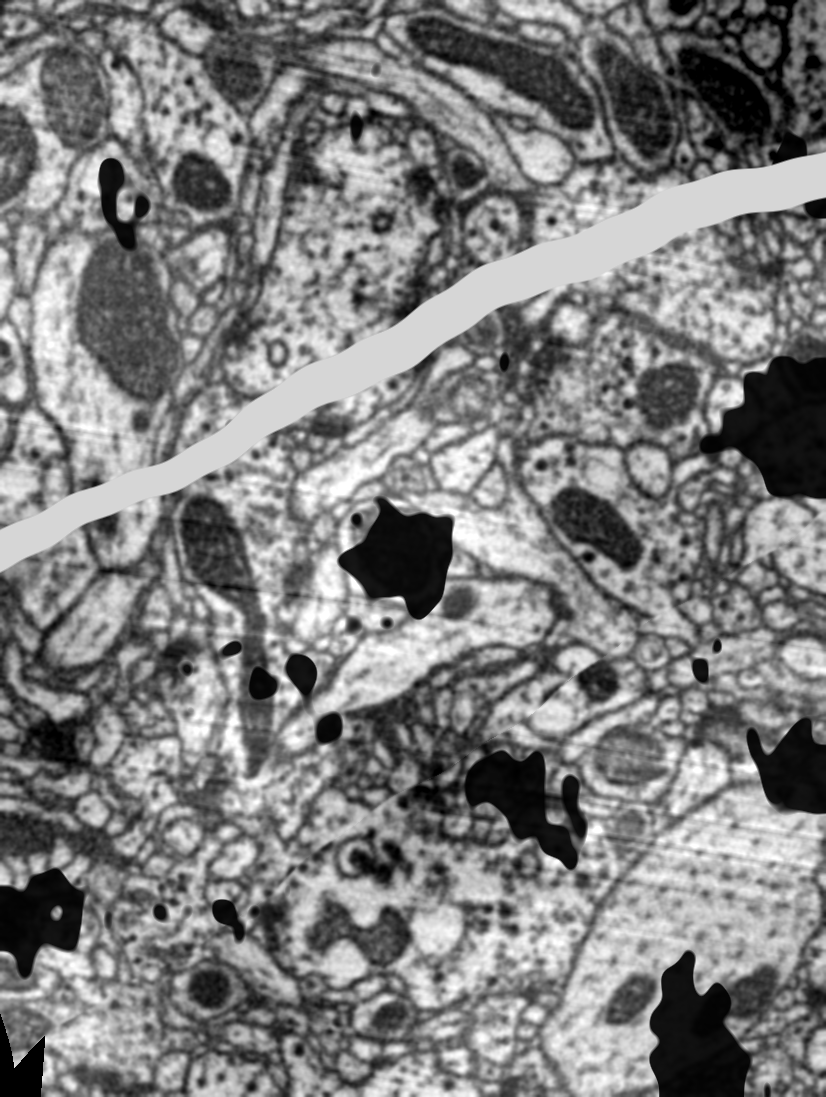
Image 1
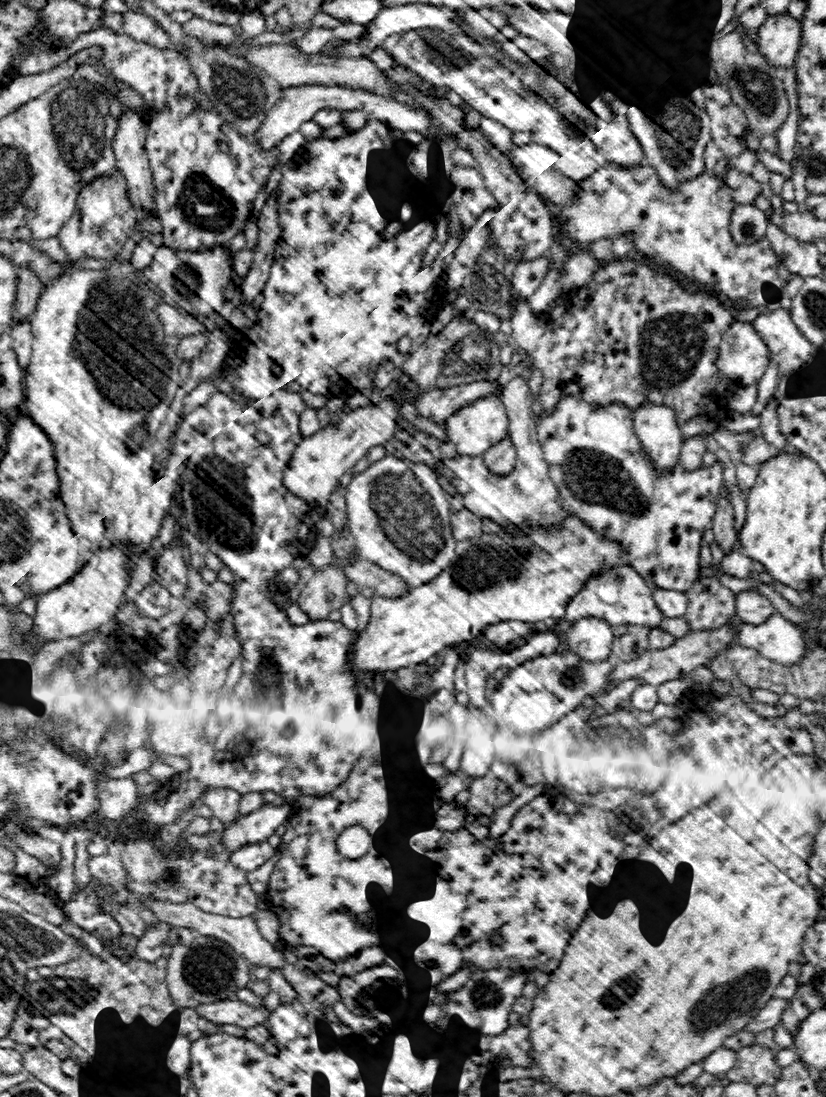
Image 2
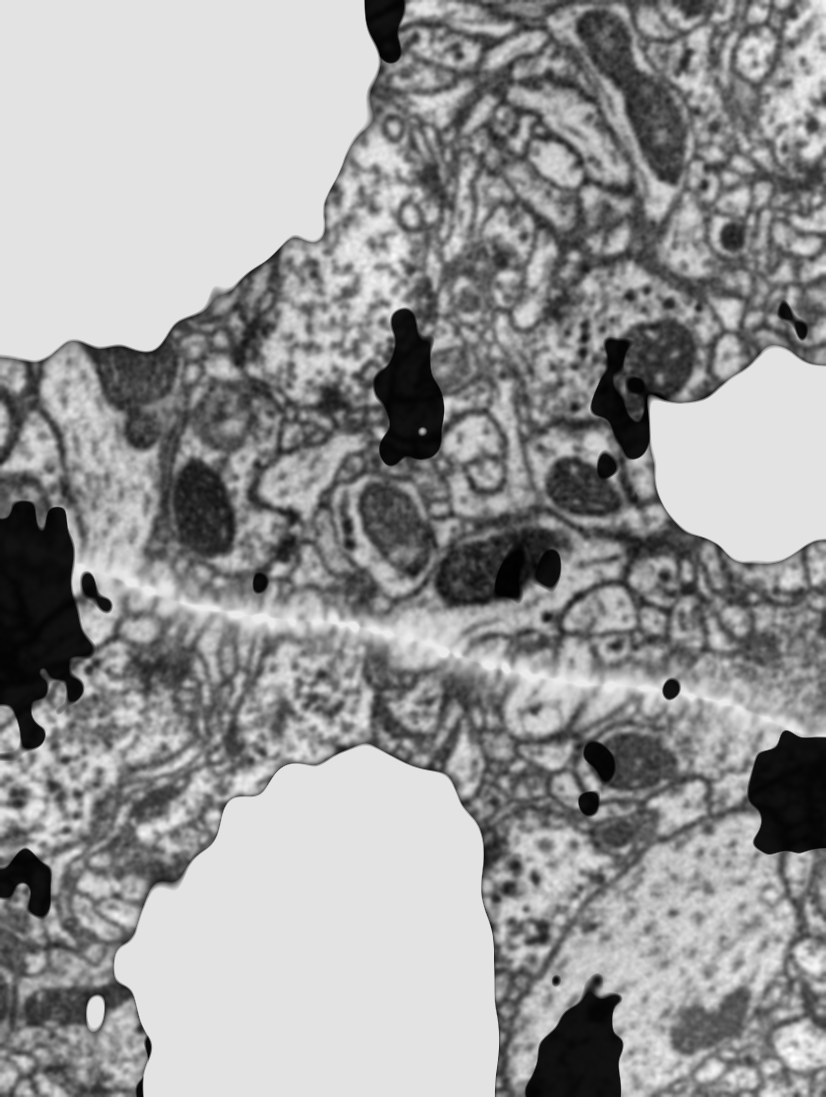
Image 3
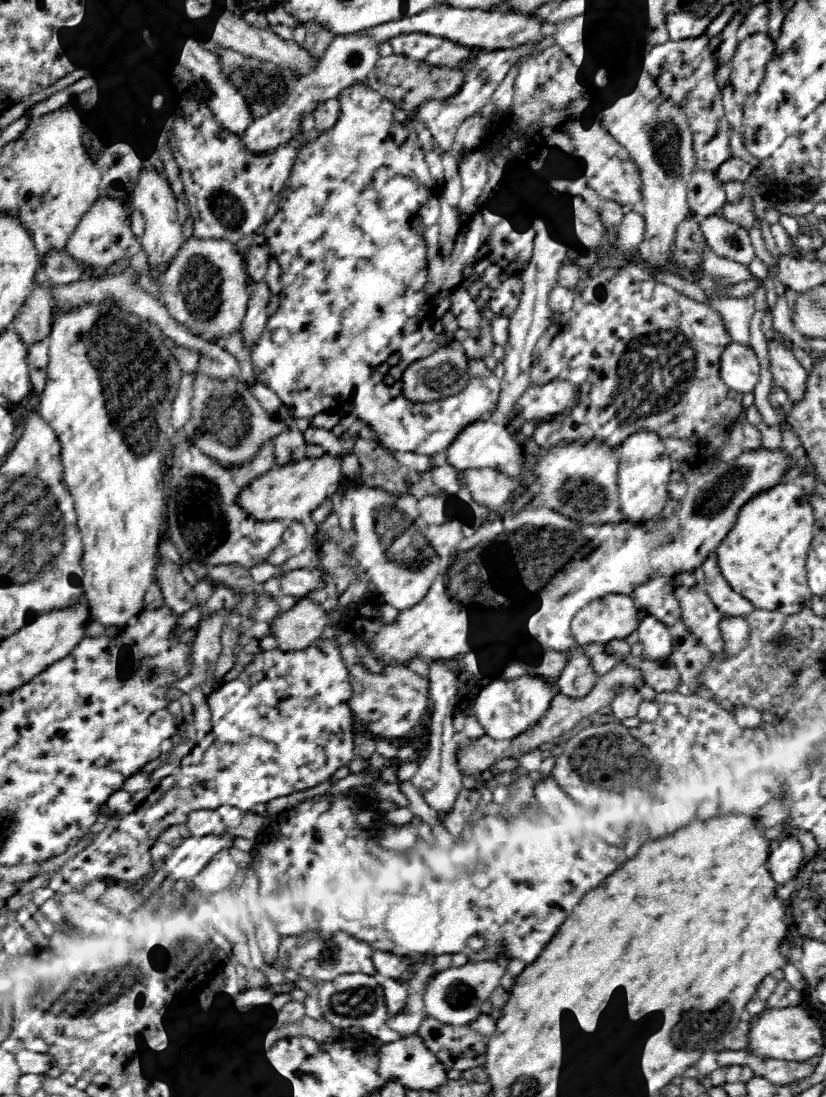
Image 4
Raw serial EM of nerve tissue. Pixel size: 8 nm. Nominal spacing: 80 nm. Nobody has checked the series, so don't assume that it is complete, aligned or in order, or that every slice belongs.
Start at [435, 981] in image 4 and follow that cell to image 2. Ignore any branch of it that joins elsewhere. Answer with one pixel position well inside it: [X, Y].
[483, 1005]

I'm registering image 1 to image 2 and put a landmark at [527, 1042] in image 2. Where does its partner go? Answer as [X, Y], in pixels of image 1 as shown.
[529, 1060]

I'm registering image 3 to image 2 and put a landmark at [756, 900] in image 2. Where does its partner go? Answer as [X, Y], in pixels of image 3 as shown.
[744, 911]

